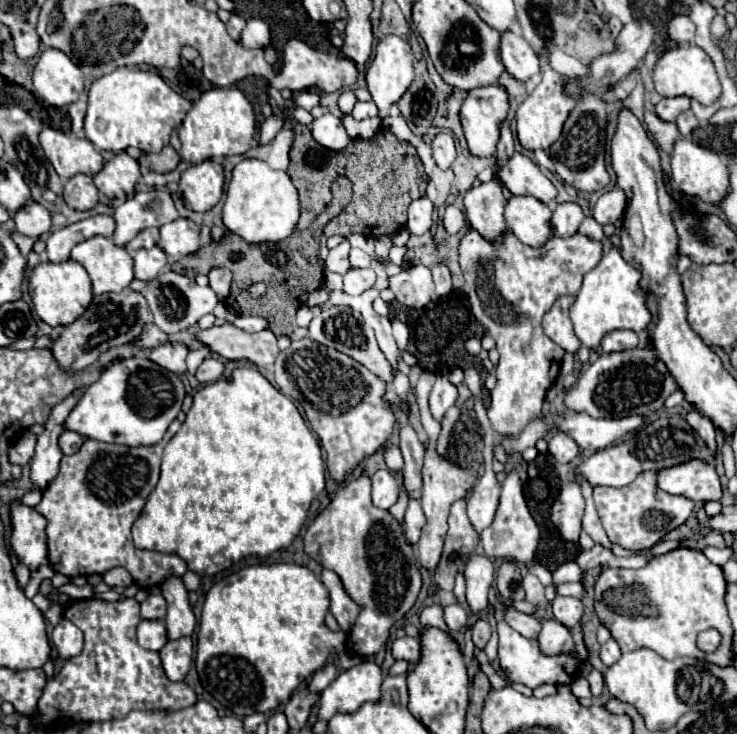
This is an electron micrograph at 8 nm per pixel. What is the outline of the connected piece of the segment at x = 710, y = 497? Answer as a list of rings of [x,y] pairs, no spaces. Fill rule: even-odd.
[[[690,459],[658,473],[658,487],[672,495],[684,495],[692,501],[720,501],[720,479],[712,463]]]

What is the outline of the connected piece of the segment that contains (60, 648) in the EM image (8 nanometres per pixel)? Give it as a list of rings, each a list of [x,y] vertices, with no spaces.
[[[62,619],[52,631],[52,643],[62,659],[72,659],[82,651],[84,637],[74,623],[70,623],[68,619]]]

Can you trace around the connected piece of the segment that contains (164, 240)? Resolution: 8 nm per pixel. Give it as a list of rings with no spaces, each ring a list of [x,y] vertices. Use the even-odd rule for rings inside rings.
[[[176,219],[160,227],[160,243],[170,257],[170,261],[178,261],[184,255],[196,253],[200,249],[200,225],[190,219]]]

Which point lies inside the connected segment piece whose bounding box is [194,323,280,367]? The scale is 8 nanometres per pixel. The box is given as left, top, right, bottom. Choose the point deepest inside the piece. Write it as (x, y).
(232, 343)

